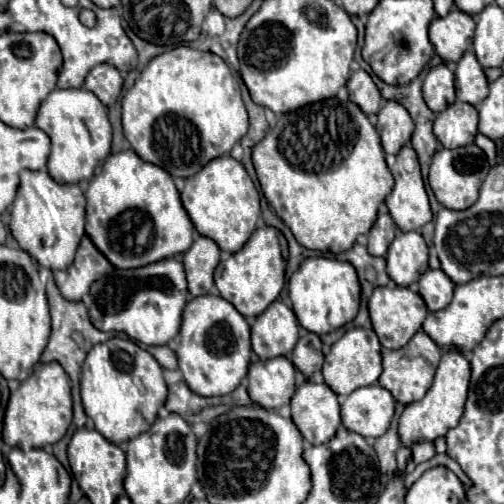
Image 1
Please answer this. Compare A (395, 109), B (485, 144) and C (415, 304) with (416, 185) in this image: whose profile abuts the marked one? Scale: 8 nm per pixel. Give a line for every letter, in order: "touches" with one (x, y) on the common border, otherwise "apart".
A: touches (398, 152)
B: apart
C: apart

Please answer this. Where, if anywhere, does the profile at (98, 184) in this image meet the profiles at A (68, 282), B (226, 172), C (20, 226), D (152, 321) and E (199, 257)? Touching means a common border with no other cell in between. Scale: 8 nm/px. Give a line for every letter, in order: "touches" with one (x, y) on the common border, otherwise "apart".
A: touches (100, 251)
B: touches (186, 211)
C: touches (85, 211)
D: touches (146, 264)
E: touches (189, 245)

